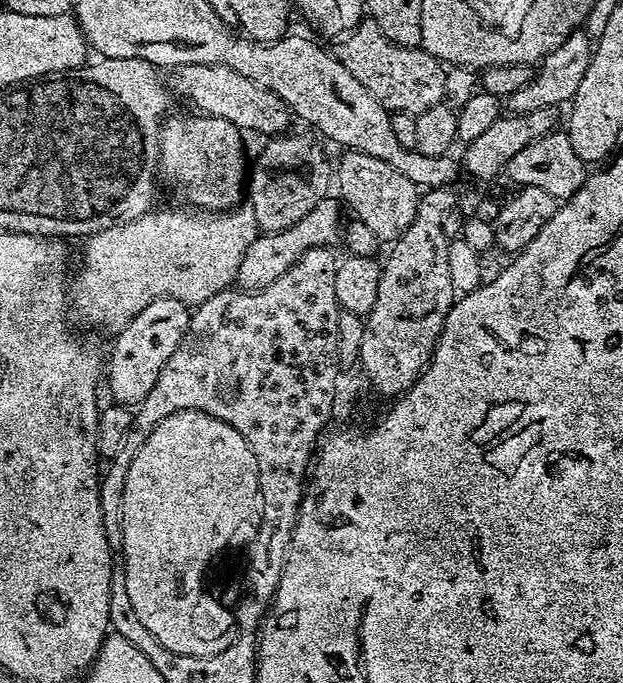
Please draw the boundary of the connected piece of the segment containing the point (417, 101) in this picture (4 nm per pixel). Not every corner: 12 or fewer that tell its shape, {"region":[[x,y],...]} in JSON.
{"region":[[376,21],[334,48],[391,114],[421,116],[448,92],[445,65]]}

